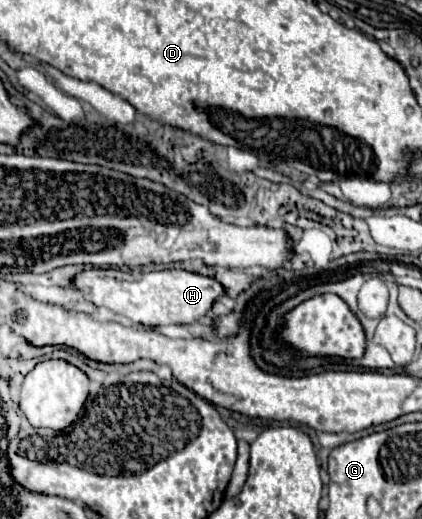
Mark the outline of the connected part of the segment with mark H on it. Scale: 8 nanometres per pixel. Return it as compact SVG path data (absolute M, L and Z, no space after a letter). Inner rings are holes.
M89 269L89 271L81 271L73 283L75 289L83 291L85 299L93 301L97 307L107 307L113 313L119 313L127 319L131 319L133 323L145 323L145 325L173 325L173 323L195 323L199 319L203 319L213 303L225 293L225 287L213 279L213 277L205 277L199 273L191 273L191 271L177 271L177 269L165 269L165 271L149 271L149 275L145 273L125 273L119 269Z

